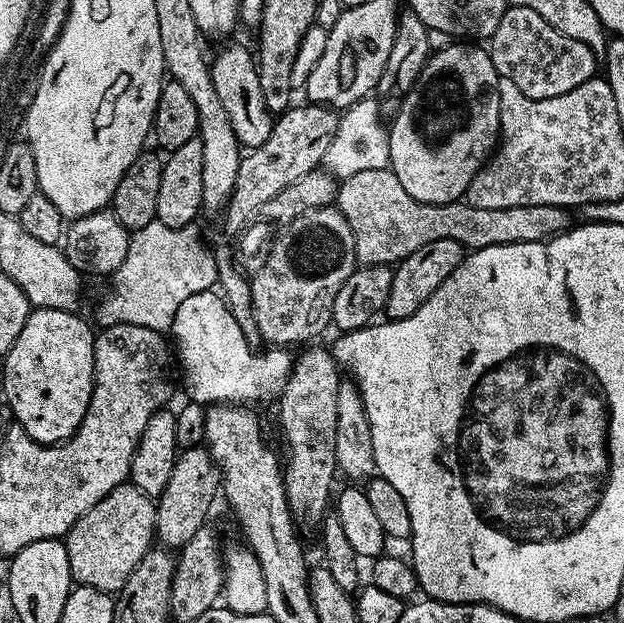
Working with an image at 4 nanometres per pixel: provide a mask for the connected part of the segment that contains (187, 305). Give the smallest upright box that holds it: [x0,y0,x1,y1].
[171,290,294,406]

